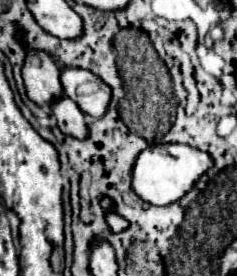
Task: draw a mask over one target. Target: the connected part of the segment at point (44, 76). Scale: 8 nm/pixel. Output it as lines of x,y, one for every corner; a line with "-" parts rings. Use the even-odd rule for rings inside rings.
43,51
27,53
23,65
23,81
29,99
39,107
49,107
53,101
65,95
61,89
61,67

